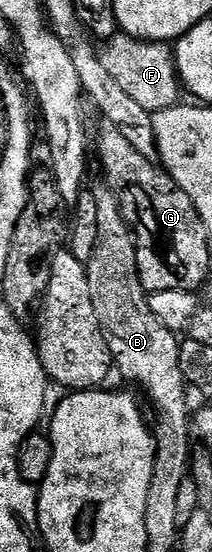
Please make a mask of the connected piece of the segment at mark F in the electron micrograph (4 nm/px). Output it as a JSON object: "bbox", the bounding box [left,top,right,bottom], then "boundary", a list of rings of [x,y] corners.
{"bbox":[99,34,182,113],"boundary":[[[117,34],[107,41],[108,44],[99,53],[103,66],[111,75],[142,106],[150,113],[161,112],[167,108],[177,107],[181,103],[182,85],[180,75],[176,73],[176,58],[171,43],[154,40],[139,40],[133,36]]]}

